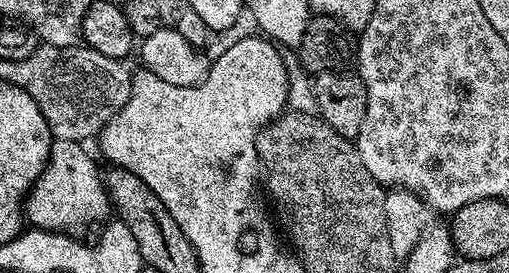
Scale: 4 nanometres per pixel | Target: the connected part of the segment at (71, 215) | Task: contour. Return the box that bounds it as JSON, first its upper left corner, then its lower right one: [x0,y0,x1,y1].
[23,140,110,233]

